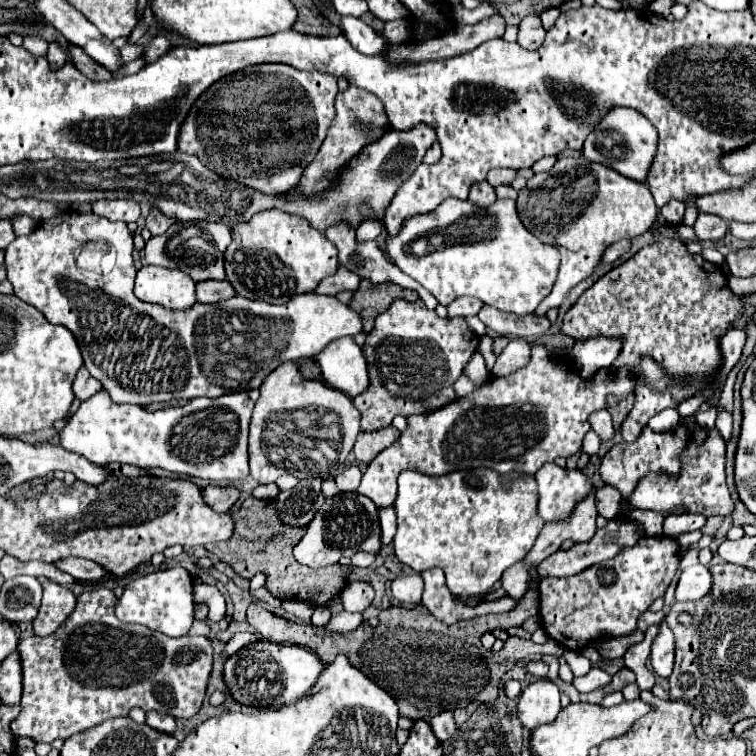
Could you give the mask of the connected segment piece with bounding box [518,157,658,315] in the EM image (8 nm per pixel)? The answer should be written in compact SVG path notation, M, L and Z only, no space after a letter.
M584 157L558 159L556 165L548 173L536 173L532 179L528 179L526 187L522 191L518 191L520 221L540 241L556 247L562 257L556 285L554 285L552 293L540 303L540 307L536 307L534 315L546 315L548 309L558 307L562 303L564 295L574 285L578 285L580 281L590 277L590 273L594 273L594 269L602 261L606 247L610 247L612 243L616 243L620 239L634 239L642 233L646 233L656 223L656 213L658 213L658 207L654 205L654 199L652 199L646 183L638 183L638 181L634 183L632 179L620 175L618 171L612 171L598 163L592 163Z

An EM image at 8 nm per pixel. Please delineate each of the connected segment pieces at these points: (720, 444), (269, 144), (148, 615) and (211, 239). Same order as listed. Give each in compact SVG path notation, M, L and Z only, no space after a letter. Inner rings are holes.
M718 429L708 431L708 439L704 445L696 445L694 441L690 441L680 459L682 459L682 473L678 477L656 473L656 475L646 475L644 479L640 479L638 487L632 493L634 507L670 511L678 505L684 505L688 513L702 513L706 517L730 515L734 511L734 503L732 503L728 483L726 483L726 465L724 465L726 445Z
M282 63L244 67L212 83L188 111L178 133L178 151L196 155L204 167L224 179L258 189L260 193L284 193L298 185L302 171L318 153L326 131L334 119L334 99L338 85L332 75L306 73Z
M170 567L164 571L148 573L126 585L124 595L116 603L116 617L124 623L146 625L168 637L182 637L190 631L194 621L194 579L184 567Z
M176 223L164 235L152 237L146 243L144 259L148 265L160 265L168 269L180 269L188 273L196 283L208 279L224 279L224 251L230 245L230 227L224 223Z

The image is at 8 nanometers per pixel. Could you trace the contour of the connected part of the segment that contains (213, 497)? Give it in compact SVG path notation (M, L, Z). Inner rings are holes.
M204 487L202 489L202 497L206 499L206 505L210 505L214 511L218 513L226 513L240 497L238 489L234 487Z

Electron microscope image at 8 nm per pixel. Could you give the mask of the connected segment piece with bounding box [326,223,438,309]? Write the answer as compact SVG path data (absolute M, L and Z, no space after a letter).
M336 223L334 227L328 227L328 229L326 229L326 237L338 247L338 259L340 259L340 263L342 263L346 269L350 269L352 273L356 273L358 277L370 279L372 283L392 281L392 283L396 283L396 285L400 285L400 287L404 287L404 289L414 289L414 291L420 295L420 299L422 299L430 309L436 309L438 301L436 301L420 283L416 283L412 277L408 277L406 273L402 273L402 271L388 259L386 251L384 251L376 241L358 241L358 239L356 239L356 229L350 227L348 223Z

